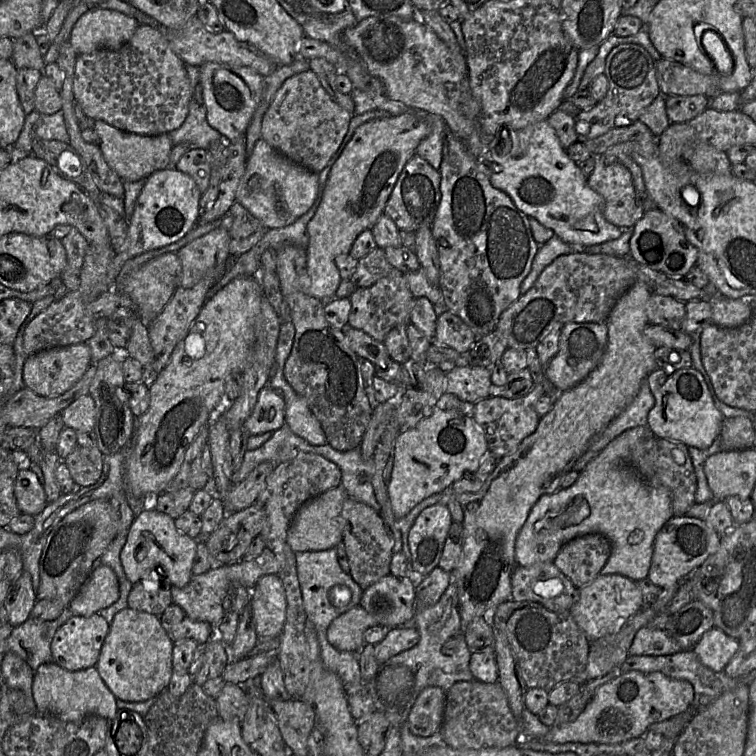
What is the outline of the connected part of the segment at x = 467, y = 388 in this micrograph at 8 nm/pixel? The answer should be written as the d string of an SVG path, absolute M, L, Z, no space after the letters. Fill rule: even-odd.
M456 366L446 376L446 393L457 396L460 400L476 403L490 395L491 372L486 367Z

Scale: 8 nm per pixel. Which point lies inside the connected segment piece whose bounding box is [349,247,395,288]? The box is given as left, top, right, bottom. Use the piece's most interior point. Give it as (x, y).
(374, 266)

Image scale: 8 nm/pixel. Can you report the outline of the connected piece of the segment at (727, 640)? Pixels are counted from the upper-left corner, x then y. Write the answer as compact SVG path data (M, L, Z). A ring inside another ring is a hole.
M713 627L704 632L693 651L703 665L714 672L721 672L738 648L739 641L737 639L727 635L719 628Z

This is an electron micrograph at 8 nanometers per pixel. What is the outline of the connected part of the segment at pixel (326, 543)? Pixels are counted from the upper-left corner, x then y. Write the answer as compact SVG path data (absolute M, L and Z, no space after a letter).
M339 486L309 499L296 511L287 532L287 543L294 552L323 551L342 542L341 511L349 496Z

